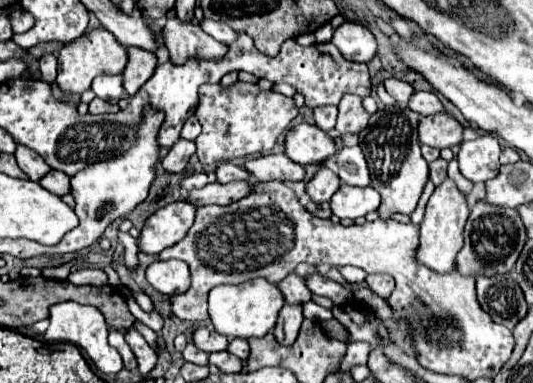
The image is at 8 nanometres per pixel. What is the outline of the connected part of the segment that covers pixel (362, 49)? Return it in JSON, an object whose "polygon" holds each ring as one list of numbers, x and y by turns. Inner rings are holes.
{"polygon":[[344,22,334,30,332,44,348,58,350,62,370,62,376,54,376,40,372,32,354,22]]}

